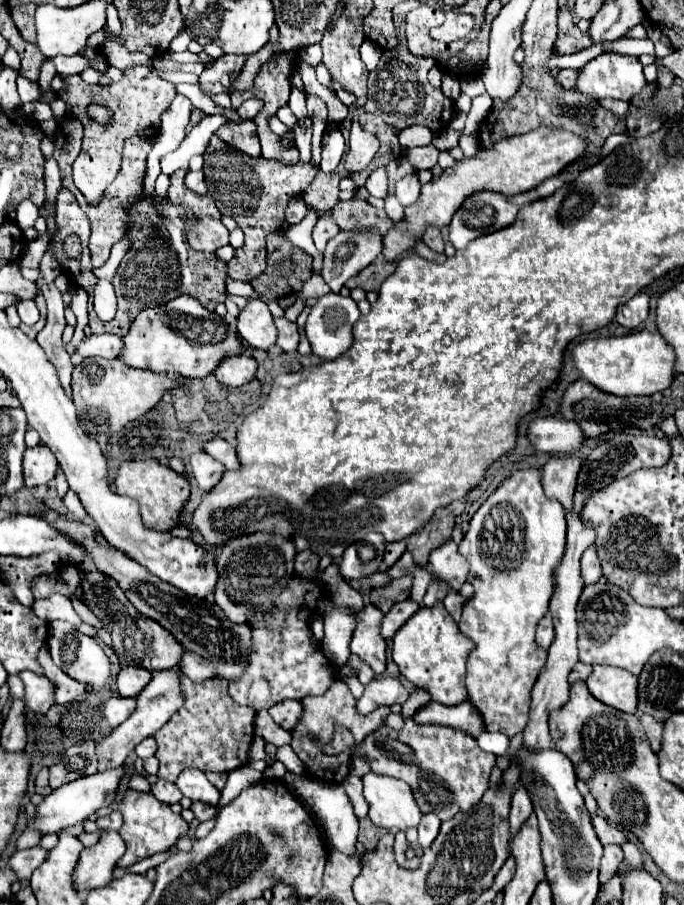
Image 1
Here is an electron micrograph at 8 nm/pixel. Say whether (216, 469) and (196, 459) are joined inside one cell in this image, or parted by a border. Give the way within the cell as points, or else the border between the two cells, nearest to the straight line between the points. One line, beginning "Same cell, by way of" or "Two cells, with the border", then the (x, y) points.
Same cell, by way of (206, 464)

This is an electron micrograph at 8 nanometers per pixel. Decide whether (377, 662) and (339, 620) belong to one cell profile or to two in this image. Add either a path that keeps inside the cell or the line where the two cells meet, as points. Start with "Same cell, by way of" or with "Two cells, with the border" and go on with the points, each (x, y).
Two cells, with the border (344, 608), (344, 610), (348, 610), (350, 614), (353, 614), (353, 617), (356, 621), (356, 627), (354, 630), (354, 635), (351, 644), (352, 654)

